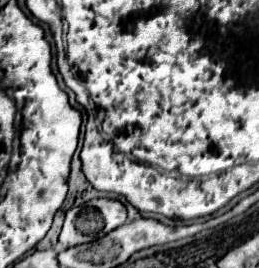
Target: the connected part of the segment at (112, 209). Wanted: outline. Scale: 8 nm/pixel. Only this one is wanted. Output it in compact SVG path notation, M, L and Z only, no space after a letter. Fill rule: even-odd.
M93 198L85 206L75 206L67 210L65 224L59 234L59 244L63 250L95 242L125 224L127 210L119 200Z

